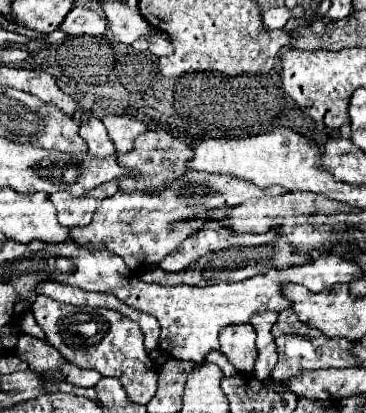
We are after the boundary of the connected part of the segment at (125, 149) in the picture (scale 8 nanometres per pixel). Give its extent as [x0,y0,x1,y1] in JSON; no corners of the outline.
[103,115,147,153]

